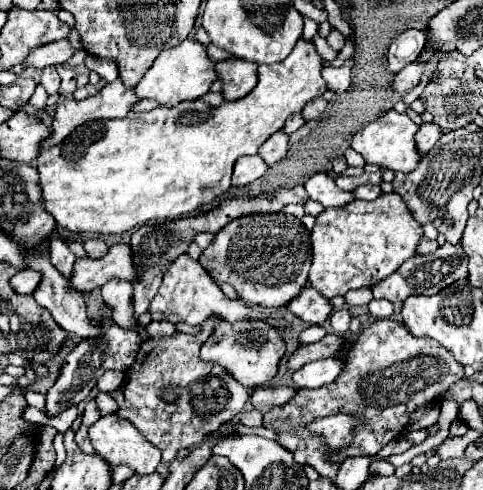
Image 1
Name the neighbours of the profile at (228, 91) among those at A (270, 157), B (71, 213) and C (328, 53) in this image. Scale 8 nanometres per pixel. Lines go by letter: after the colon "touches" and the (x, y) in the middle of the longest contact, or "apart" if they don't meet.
A: apart
B: touches (249, 91)
C: apart

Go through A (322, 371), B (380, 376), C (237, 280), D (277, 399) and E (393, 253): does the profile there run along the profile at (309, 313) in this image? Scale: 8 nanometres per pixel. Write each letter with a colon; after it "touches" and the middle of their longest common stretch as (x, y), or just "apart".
A: apart
B: apart
C: touches (296, 295)
D: apart
E: touches (318, 291)

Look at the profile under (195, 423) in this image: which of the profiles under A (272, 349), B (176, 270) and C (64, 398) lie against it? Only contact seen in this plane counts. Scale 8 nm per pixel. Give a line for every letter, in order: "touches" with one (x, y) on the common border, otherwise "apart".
A: touches (218, 364)
B: touches (208, 317)
C: touches (135, 357)

